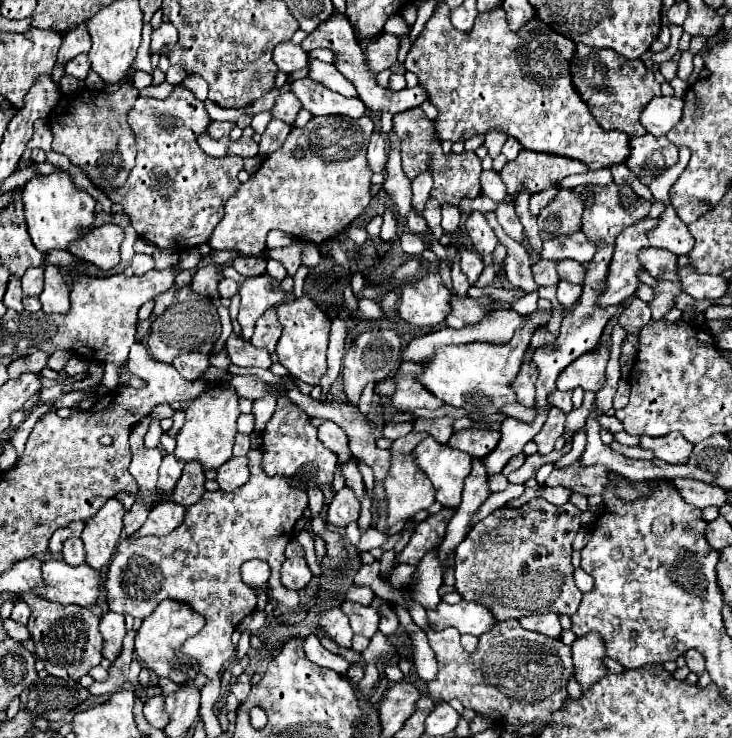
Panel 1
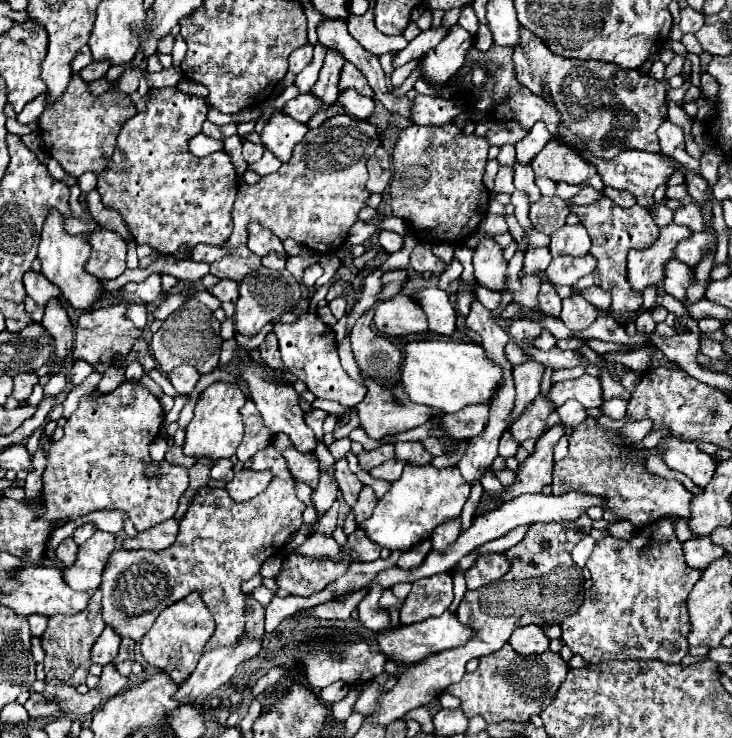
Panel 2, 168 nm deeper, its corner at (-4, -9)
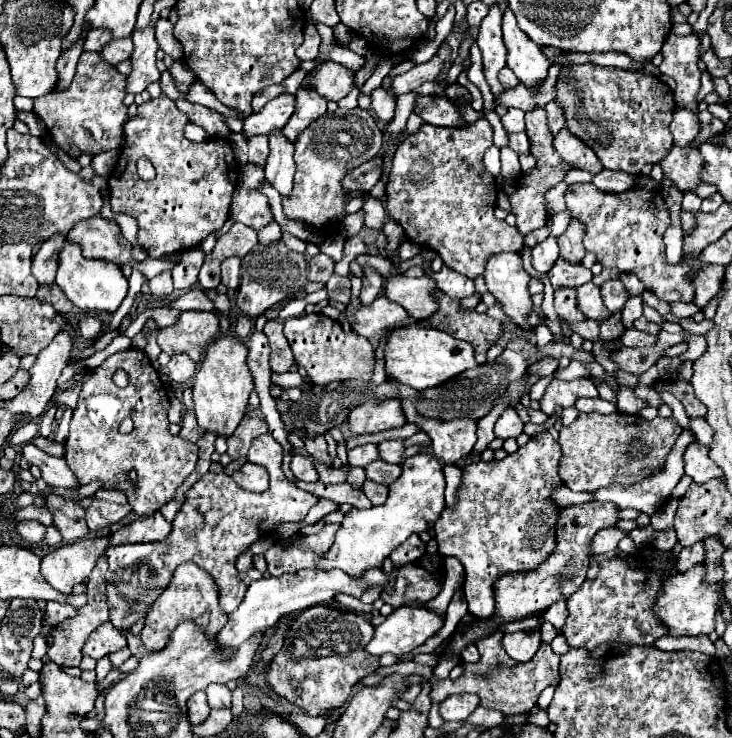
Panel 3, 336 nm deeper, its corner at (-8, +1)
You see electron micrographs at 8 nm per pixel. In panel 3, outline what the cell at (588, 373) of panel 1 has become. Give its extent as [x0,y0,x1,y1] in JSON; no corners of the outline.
[540,378,598,416]

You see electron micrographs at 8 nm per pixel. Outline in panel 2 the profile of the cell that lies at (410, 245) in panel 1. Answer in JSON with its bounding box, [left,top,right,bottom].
[380,230,404,252]

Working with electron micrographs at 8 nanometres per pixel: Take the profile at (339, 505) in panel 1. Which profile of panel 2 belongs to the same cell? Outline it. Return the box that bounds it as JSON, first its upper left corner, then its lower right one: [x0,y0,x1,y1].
[350,486,376,526]

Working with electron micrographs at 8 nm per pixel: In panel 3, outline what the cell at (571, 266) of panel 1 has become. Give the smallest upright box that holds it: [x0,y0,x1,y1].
[602,280,630,314]

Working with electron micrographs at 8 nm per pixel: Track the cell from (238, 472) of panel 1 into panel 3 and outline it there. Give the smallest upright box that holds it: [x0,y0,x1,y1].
[232,462,268,492]

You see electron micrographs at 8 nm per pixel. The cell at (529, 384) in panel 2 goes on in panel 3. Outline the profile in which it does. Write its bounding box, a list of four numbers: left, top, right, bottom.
[530,356,558,376]

